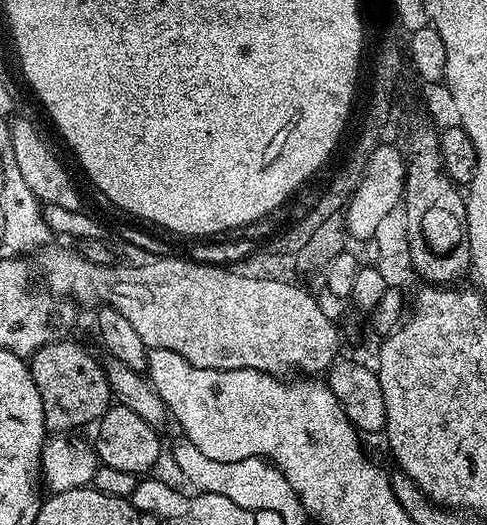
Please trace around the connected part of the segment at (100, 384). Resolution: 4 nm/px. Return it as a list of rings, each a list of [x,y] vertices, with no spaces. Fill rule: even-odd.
[[[73,338],[56,340],[34,352],[28,361],[29,373],[39,390],[45,415],[45,431],[49,434],[69,434],[84,424],[96,425],[101,415],[111,407],[111,393],[104,363],[96,360]]]

